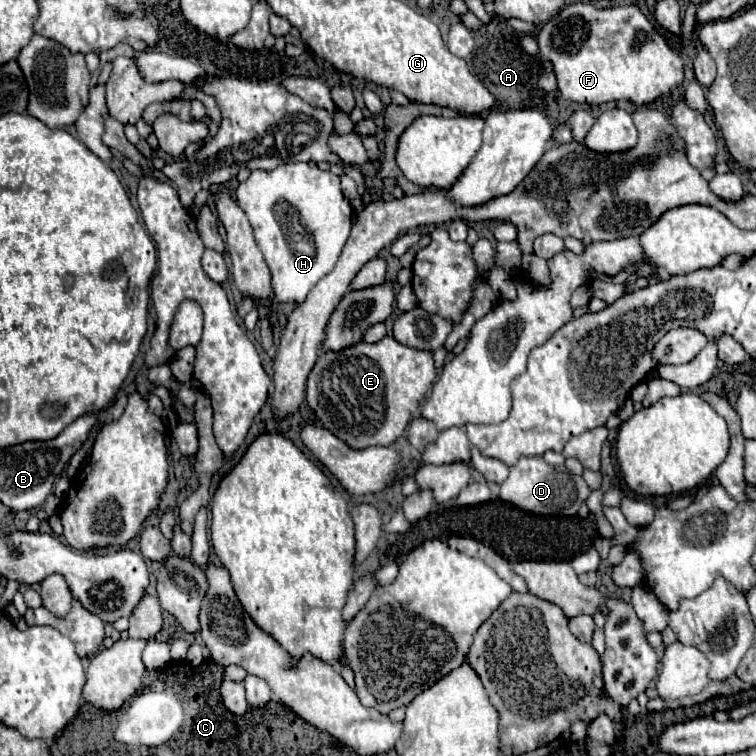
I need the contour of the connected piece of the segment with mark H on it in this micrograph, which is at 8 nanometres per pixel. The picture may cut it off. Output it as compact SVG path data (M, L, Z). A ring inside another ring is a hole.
M314 162L283 164L271 172L253 170L251 176L237 186L235 200L247 214L247 218L253 226L253 232L255 232L257 246L261 248L265 262L271 268L275 300L301 304L307 298L307 294L311 292L311 288L335 268L335 262L337 262L337 258L349 238L349 232L351 232L353 208L343 198L339 176L335 176L333 172L319 170Z

